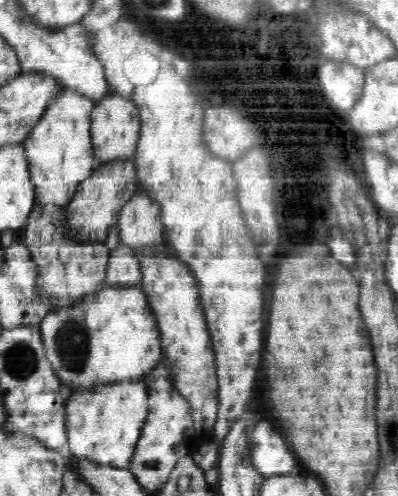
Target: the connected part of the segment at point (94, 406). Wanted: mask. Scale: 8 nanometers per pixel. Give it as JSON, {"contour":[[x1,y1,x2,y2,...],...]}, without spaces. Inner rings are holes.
{"contour":[[143,380,120,381,110,385,94,385,76,389,65,402,67,445,65,451,78,459,91,459,102,466,129,469,135,460,136,448,141,438,148,408,148,389]]}

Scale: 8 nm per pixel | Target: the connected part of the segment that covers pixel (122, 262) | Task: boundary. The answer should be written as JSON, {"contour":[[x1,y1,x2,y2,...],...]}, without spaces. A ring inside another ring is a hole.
{"contour":[[124,245,110,250,107,269,108,278,104,278,107,286,113,289,143,288,143,269,139,256]]}

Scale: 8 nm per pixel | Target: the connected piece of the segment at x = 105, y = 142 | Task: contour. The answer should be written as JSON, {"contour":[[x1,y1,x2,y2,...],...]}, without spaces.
{"contour":[[113,90,98,104,91,114,91,139,96,165,113,164,115,161,132,161,140,138,141,118,137,106]]}

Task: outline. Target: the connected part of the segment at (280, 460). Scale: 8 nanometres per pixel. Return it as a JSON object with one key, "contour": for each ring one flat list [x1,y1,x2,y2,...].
{"contour":[[260,422,256,434,252,436,252,444,255,442,256,447,251,450,251,461,264,477,290,474,296,468,296,456,272,426,264,426,264,422]]}

